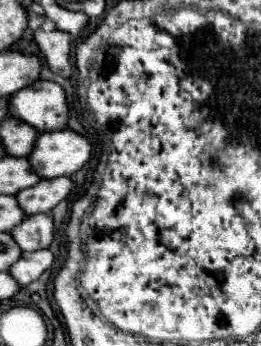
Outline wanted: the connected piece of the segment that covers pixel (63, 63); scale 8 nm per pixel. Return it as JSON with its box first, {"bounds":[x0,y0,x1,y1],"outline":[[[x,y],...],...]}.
{"bounds":[34,31,72,77],"outline":[[[36,31],[34,41],[38,43],[40,51],[44,53],[48,67],[62,75],[62,77],[72,77],[72,63],[70,63],[70,53],[72,53],[72,35],[64,33],[64,31]]]}

